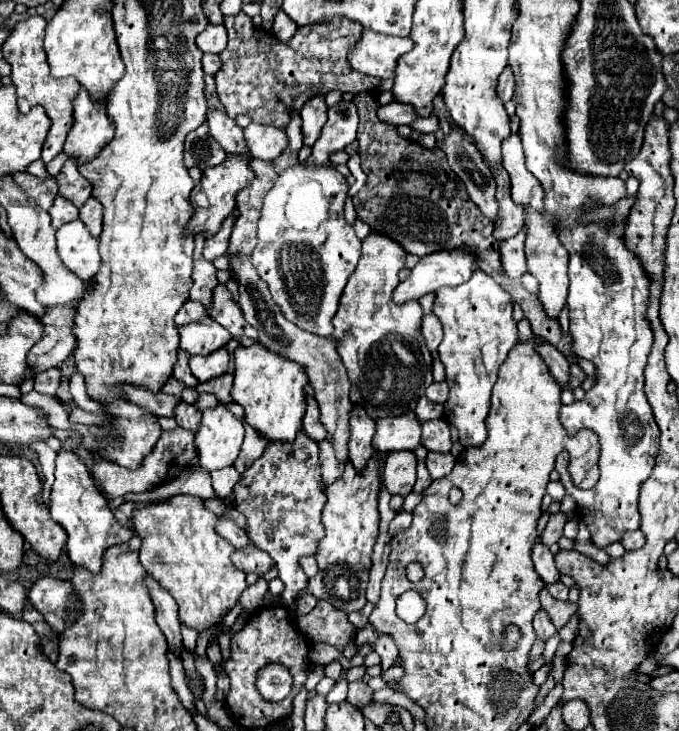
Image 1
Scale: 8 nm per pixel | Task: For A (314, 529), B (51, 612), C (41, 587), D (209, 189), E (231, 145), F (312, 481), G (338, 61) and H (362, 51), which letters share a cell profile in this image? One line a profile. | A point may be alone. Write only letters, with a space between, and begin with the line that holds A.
A F
B C
D
E
G
H

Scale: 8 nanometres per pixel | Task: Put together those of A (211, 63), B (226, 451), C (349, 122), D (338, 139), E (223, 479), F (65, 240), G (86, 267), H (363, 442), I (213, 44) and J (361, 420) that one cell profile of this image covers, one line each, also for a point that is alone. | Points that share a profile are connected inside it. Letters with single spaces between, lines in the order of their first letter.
A
B
C D
E
F G
H J
I

